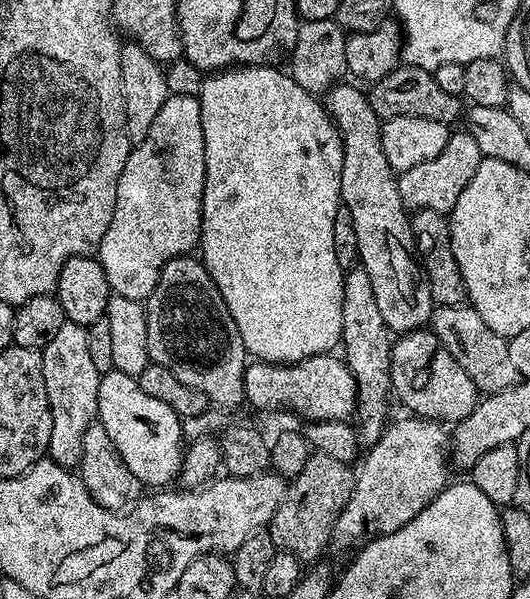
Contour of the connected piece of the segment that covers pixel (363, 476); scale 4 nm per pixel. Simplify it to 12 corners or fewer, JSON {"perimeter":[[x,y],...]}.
{"perimeter":[[389,422],[333,544],[389,535],[448,486],[450,435]]}

